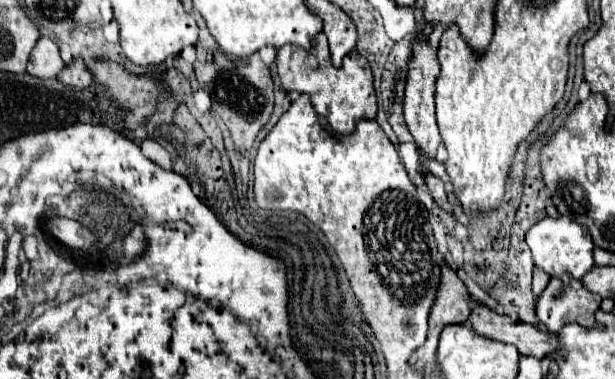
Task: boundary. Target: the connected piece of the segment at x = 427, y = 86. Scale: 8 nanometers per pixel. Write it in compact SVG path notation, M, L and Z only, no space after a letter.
M416 38L414 40L414 58L410 60L408 80L406 80L406 98L404 98L404 118L408 124L410 134L414 136L418 148L426 152L428 158L436 156L436 148L440 144L440 132L436 126L434 116L434 78L438 76L438 60L436 50L430 48L428 38Z

